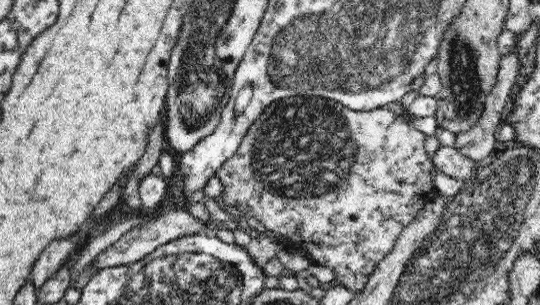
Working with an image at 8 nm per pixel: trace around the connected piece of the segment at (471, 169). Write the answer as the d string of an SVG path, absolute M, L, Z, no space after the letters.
M443 146L435 154L434 166L447 176L467 183L475 178L480 164L467 156L461 155L454 147L445 148Z

